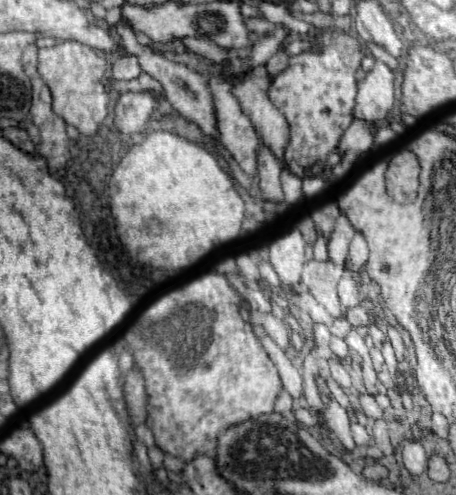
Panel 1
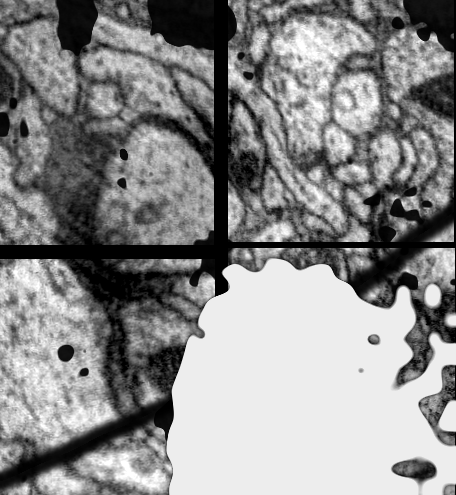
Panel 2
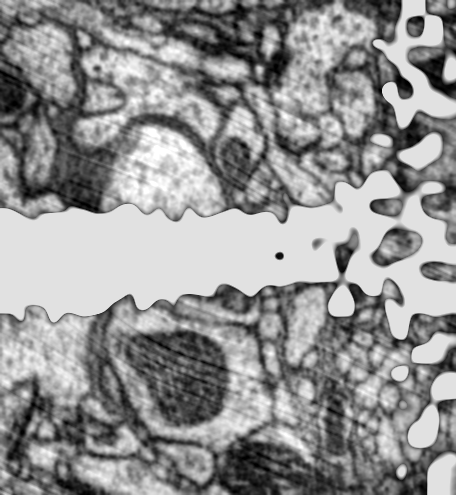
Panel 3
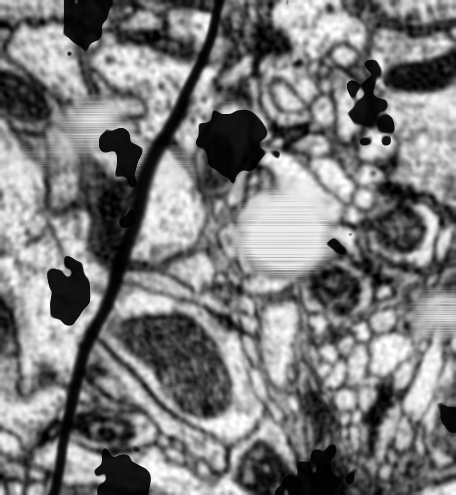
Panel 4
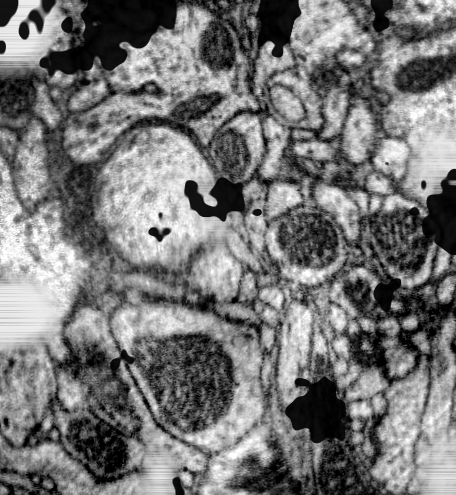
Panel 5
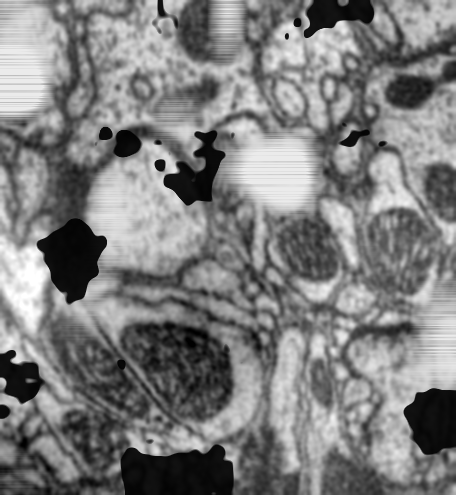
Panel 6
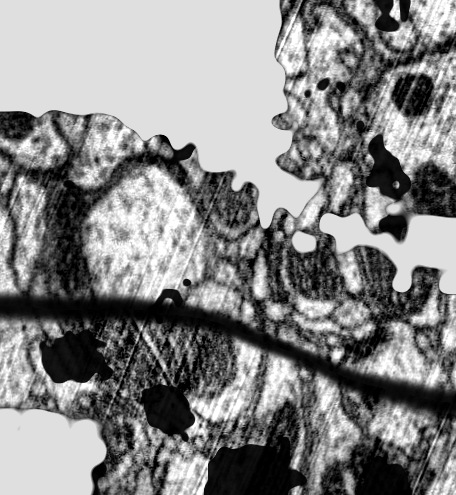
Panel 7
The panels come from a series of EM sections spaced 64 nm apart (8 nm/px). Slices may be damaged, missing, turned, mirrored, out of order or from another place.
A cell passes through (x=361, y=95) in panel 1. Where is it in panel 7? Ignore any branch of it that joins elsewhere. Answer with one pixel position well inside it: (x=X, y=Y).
(x=343, y=182)

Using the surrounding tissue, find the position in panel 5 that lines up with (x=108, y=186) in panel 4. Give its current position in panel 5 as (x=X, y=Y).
(x=78, y=164)

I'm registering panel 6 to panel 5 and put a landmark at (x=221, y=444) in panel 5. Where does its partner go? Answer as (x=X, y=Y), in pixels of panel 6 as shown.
(x=224, y=435)

